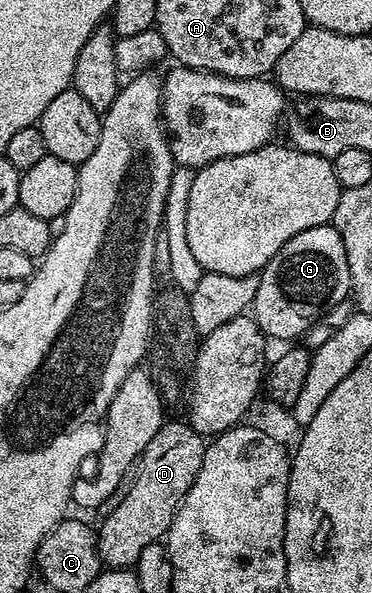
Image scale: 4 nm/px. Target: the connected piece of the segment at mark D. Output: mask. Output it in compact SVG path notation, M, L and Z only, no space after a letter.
M178 420L163 423L162 428L148 442L146 449L142 451L136 471L129 481L128 487L121 493L120 499L113 505L114 509L102 520L102 528L97 529L98 534L98 556L102 559L106 568L128 568L133 569L138 563L140 553L144 546L152 546L159 543L165 537L166 531L172 526L174 516L182 504L182 499L188 494L192 482L196 482L196 474L200 474L204 454L206 453L207 441L189 423Z

